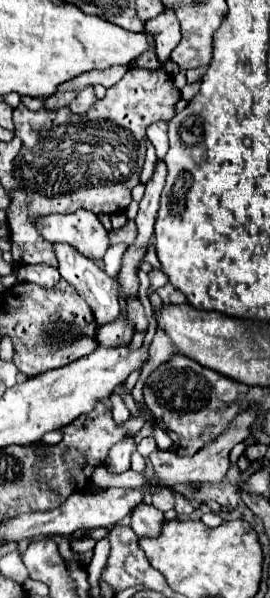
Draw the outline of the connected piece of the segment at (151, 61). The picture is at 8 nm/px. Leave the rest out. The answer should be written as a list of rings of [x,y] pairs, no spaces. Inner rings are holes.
[[[146,32],[146,36],[148,36],[148,40],[150,40],[150,50],[138,58],[136,68],[150,68],[150,70],[152,70],[152,68],[162,68],[164,62],[160,62],[158,56],[156,56],[156,52],[154,52],[154,36],[152,36],[150,32]]]

